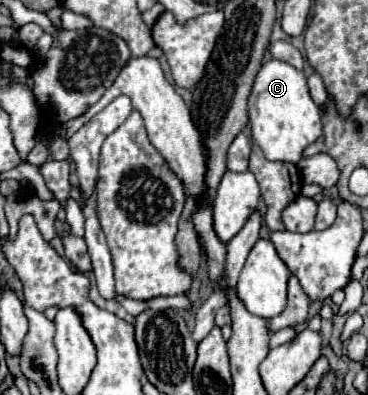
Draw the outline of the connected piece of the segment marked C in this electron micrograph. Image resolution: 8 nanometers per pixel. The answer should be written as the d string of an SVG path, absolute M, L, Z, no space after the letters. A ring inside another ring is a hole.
M269 60L261 66L251 96L249 96L249 124L255 144L263 150L267 160L293 162L303 156L303 150L321 136L319 106L311 100L307 78L301 70L281 60Z

